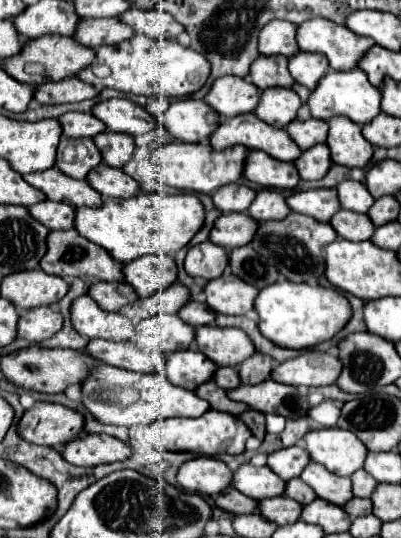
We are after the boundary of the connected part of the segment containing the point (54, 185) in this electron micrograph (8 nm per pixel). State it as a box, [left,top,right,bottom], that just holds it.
[23,166,103,208]

